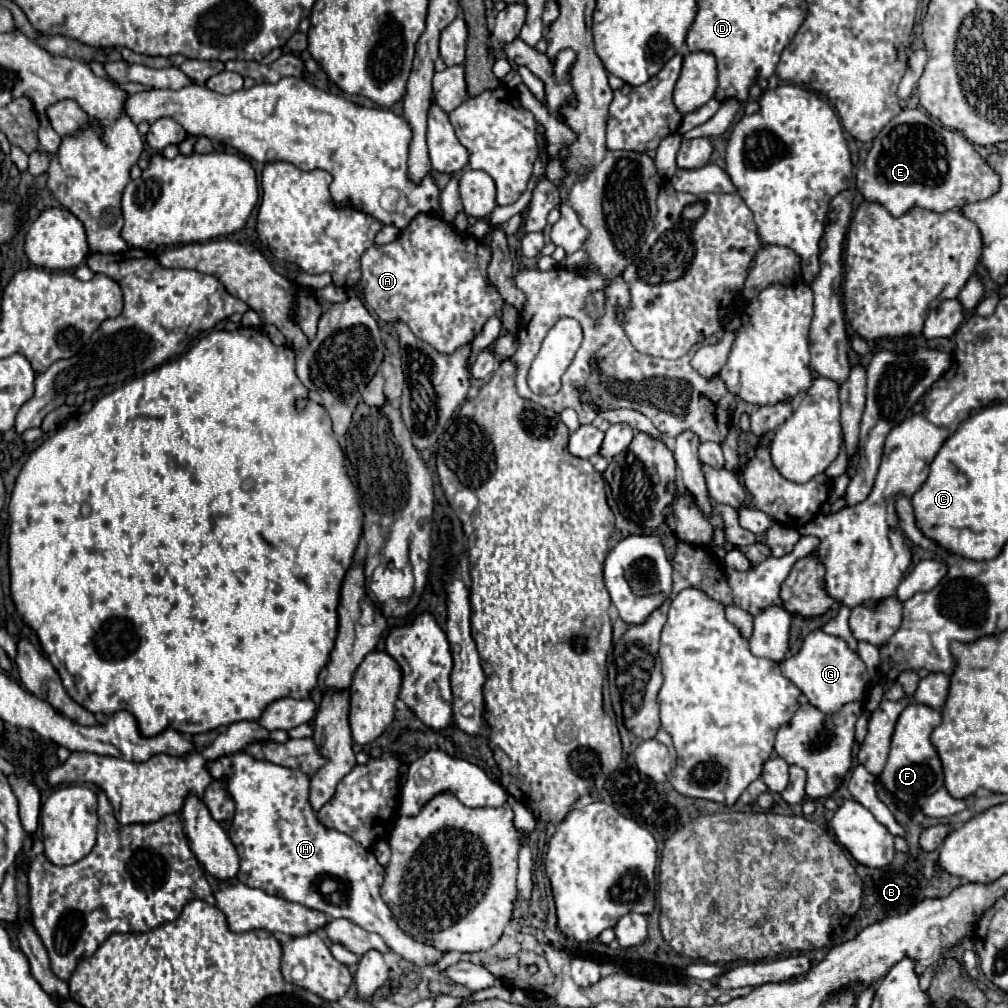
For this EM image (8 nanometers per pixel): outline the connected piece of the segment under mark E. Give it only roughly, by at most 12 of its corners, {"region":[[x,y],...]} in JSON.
{"region":[[903,109],[857,169],[893,217],[987,199],[999,177],[959,131]]}

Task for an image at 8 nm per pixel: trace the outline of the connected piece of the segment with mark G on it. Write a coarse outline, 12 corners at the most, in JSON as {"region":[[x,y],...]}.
{"region":[[811,631],[779,663],[813,707],[861,701],[867,667],[841,637]]}

